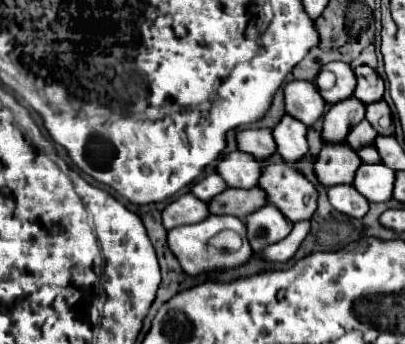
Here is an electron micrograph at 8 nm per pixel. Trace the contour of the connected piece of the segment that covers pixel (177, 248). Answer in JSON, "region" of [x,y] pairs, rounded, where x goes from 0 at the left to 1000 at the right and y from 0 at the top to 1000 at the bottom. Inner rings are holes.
{"region":[[[514,628],[509,640],[489,645],[489,651],[469,651],[469,657],[440,657],[430,669],[415,674],[415,715],[420,727],[435,738],[435,750],[444,756],[449,779],[459,785],[459,797],[499,797],[499,791],[519,791],[519,785],[553,785],[553,779],[578,779],[578,773],[593,773],[602,767],[617,744],[622,744],[622,721],[617,721],[617,703],[607,692],[607,651],[593,640],[593,634],[578,634],[578,628]],[[553,669],[578,669],[598,686],[598,715],[588,727],[573,727],[573,733],[558,733],[558,727],[543,727],[533,715],[519,709],[519,692],[528,692],[533,680],[553,674]]]}

